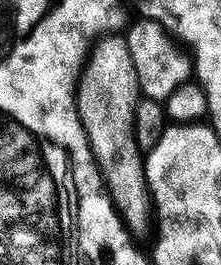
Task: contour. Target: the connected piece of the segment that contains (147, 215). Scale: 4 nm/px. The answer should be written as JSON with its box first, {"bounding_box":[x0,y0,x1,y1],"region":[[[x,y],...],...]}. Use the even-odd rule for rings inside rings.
{"bounding_box":[75,35,153,238],"region":[[[126,35],[106,36],[96,39],[90,49],[79,74],[75,105],[95,164],[103,175],[107,195],[111,197],[127,231],[132,237],[140,238],[153,228],[153,201],[151,187],[147,184],[145,152],[137,146],[135,137],[135,107],[139,104],[141,93]]]}

